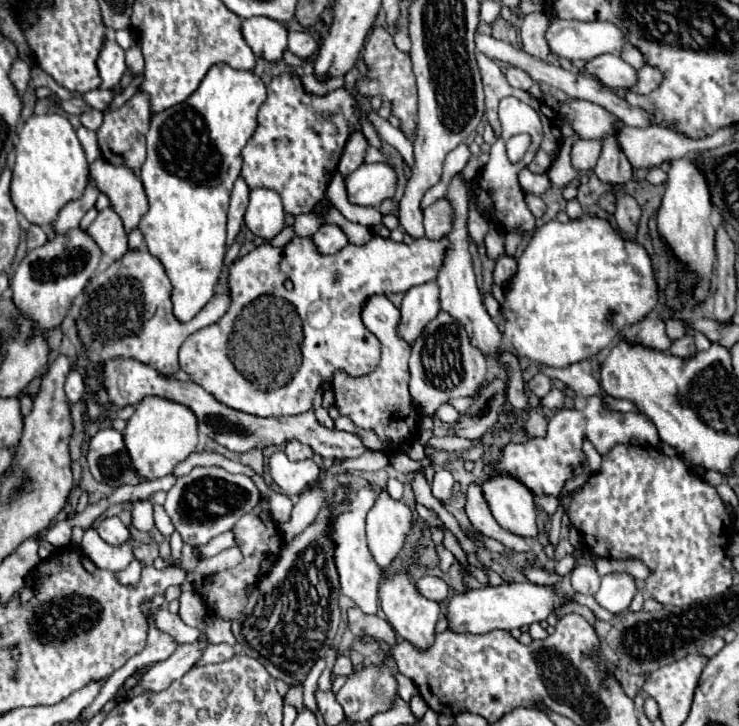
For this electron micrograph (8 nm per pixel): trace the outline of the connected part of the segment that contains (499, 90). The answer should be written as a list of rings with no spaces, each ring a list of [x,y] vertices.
[[[478,53],[476,61],[478,61],[478,69],[480,69],[480,75],[482,75],[484,93],[486,93],[486,113],[498,113],[498,103],[500,103],[502,97],[512,95],[512,97],[524,99],[526,91],[510,87],[502,69],[492,59]]]

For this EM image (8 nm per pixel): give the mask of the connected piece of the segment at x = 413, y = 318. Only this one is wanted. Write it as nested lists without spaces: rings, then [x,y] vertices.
[[[434,281],[408,289],[400,305],[398,335],[406,343],[414,343],[414,339],[438,315],[438,311],[440,311],[440,299],[438,299],[438,285]]]

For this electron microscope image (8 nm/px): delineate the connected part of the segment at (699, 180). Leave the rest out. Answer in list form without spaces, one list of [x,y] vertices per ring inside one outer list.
[[[690,157],[670,161],[668,179],[666,179],[666,193],[662,205],[658,209],[658,231],[662,239],[668,243],[672,253],[682,259],[690,271],[696,271],[700,277],[700,285],[696,289],[696,299],[704,301],[710,295],[710,275],[716,259],[714,251],[714,227],[710,223],[712,203],[710,203],[710,189],[706,177],[696,167]]]

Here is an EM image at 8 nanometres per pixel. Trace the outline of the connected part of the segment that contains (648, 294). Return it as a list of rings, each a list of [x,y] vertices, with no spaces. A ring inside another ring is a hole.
[[[582,215],[568,223],[554,219],[536,229],[518,259],[518,273],[510,281],[504,301],[504,335],[512,341],[516,353],[548,367],[568,367],[600,353],[620,335],[622,327],[642,321],[658,303],[658,285],[650,255],[642,245],[624,239],[606,219]]]

